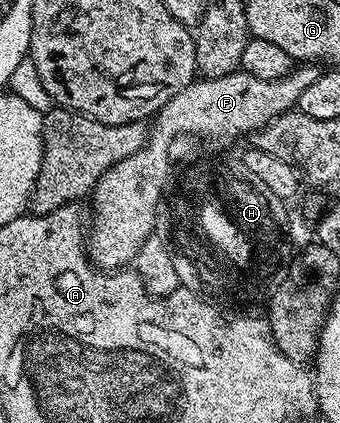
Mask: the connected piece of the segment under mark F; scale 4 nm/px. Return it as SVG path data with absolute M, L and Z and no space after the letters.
M299 63L288 71L281 79L257 79L257 75L249 75L242 71L226 73L220 77L203 77L191 82L165 107L161 107L153 118L147 134L147 141L141 147L141 151L133 151L121 163L109 167L105 175L96 183L93 190L95 197L95 214L89 217L89 232L85 237L85 252L92 265L104 271L119 271L130 266L135 260L137 251L141 251L141 243L149 239L155 232L155 220L159 215L161 202L165 197L163 188L167 185L167 176L171 173L171 144L175 137L182 133L188 133L191 137L208 137L211 141L235 141L238 137L246 138L256 129L265 127L277 115L292 112L298 106L301 94L309 88L312 83L317 83L321 69L315 63Z

